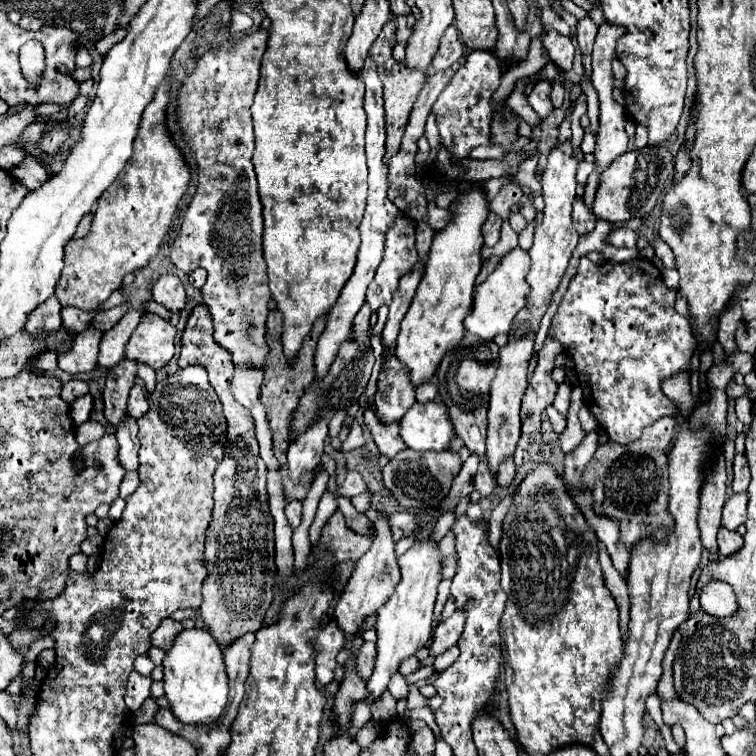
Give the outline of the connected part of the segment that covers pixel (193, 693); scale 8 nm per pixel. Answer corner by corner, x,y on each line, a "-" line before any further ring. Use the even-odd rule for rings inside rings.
184,629
176,635
174,645
166,651
164,661
164,689
176,719
188,725
212,723
220,717
228,699
228,675
218,641
208,629

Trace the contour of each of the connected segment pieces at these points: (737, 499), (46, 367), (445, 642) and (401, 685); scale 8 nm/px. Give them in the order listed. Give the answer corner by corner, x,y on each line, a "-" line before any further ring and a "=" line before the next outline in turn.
734,493
722,511
722,525
726,529
736,531
738,525
746,523
746,503
748,503
748,493
=
44,351
38,357
36,367
40,367
40,371
56,371
58,369
58,355
56,353
50,353
50,351
=
458,609
458,611
452,613
452,617
444,619
442,623
438,623
438,627
436,627
434,635
432,635
430,655
440,655
448,647
452,647
462,635
464,621
466,621
466,613
464,613
464,609
=
396,675
396,677
392,677
392,683
388,685
388,691
394,695
396,701
406,699
408,693
410,693
410,683
402,675

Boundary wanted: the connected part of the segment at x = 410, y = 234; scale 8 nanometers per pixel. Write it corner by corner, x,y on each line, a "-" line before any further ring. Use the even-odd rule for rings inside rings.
406,215
396,217
388,229
382,263
366,293
366,303
372,311
388,305
396,293
400,277
414,269
418,261
418,255
414,253
414,229
414,221

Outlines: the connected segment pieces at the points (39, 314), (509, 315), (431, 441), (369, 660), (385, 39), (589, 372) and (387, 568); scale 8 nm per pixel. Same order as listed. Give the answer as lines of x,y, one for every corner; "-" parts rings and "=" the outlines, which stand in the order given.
56,297
48,299
44,307
38,307
30,317
28,317
28,327
26,331
30,335
40,335
40,333
54,333
62,327
62,317
60,317
60,301
=
516,247
508,255
504,255
500,265
494,269
494,273
476,287
474,307
470,315
464,319
466,331
480,337
482,341
492,341
496,335
508,333
514,315
524,307
524,297
528,293
526,273
528,273
528,253
526,251
=
442,401
416,403
400,421
400,437
414,451
444,451
454,437
448,409
=
364,642
358,657
356,657
356,669
358,669
358,673
364,681
368,680
373,673
376,655
376,644
374,642
=
384,27
382,33
376,39
376,45
370,51
370,57
374,59
374,63
378,65
378,75
384,83
384,109
386,109
386,159
388,161
392,157
392,153
398,151
400,147
400,139
404,135
404,127
408,123
408,115
412,111
412,105
418,99
418,93
422,91
424,83
426,83
426,75
418,73
416,69
410,69
406,63
396,61
392,57
392,49
396,45
396,27
=
582,257
580,259
580,267
578,267
578,273
572,277
570,281
570,287
558,307
558,313
554,315
552,319
552,325
550,325
550,331
548,335
552,335
554,339
558,339
560,343
564,343
564,351
574,359
576,363
576,371
578,371
578,381
580,381
580,387
584,391
584,403
590,405
590,411
592,415
598,419
598,423
602,425
602,429
608,433
608,437
620,445
624,443
630,443
632,439
638,439
640,437
640,431
654,423
656,419
660,417
676,417
678,413
678,407
676,403
672,403
672,399
668,399
662,391
662,381
668,379
670,375
676,375
678,371
684,371
688,365
690,365
690,357
696,349
696,337
692,333
692,325
686,317
682,317
676,309
674,309
674,299
676,299
676,291
674,289
668,289
662,281
662,273
652,265
652,261
644,259
644,257
638,257
638,259
632,259
632,261
626,261
626,263
614,263
614,261
604,261
600,265
592,263
588,257
=
378,519
374,523
376,529
376,537
372,541
372,547
368,549
366,555
362,555
356,561
356,567
338,599
336,605
336,623
338,627
346,633
346,649
352,647
352,639
358,637
358,629
360,623
366,615
374,615
376,607
380,607
380,603
384,603
384,599
388,599
388,595
392,593
392,587
396,587
396,583
400,581
400,567
396,563
394,557
394,541
392,541
392,533
390,527
384,519

